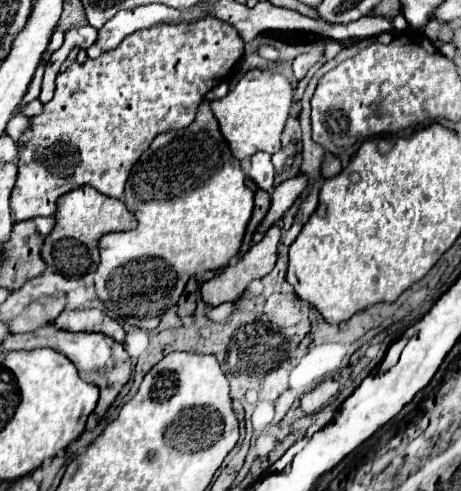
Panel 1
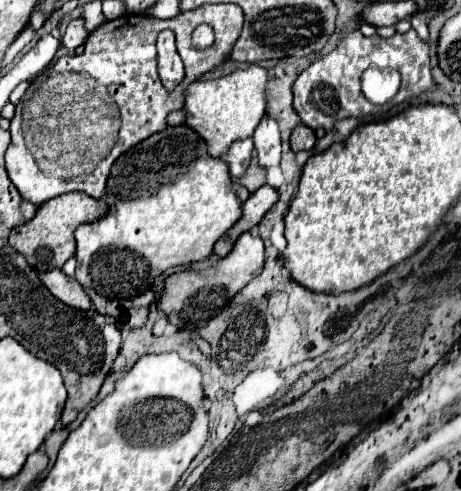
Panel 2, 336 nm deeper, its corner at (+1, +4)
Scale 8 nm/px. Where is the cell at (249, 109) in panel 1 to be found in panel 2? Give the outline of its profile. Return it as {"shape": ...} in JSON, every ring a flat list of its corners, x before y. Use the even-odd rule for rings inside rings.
{"shape":[[249,65,247,69,237,69,235,73,213,81,193,81,185,89,185,125,205,139,209,155,221,157,235,139,253,135,259,121,265,117,265,85,267,71,259,65]]}

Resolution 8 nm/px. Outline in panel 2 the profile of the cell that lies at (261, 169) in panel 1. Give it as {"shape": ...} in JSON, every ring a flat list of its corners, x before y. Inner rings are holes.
{"shape":[[241,139,233,141,233,145,221,155,221,159,229,165,231,177,241,177,251,161,251,151,253,151,253,139]]}

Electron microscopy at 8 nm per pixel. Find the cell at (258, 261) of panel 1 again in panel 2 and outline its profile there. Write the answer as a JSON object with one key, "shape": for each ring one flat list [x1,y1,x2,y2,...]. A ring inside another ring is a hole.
{"shape":[[251,229,237,239,231,253,219,259,217,265,205,271,181,271,167,277,163,293,157,299,157,307,167,315,169,323,185,331,197,331,205,327,213,317,217,317,221,309,231,301,231,297,243,289,245,283,249,283,261,273,263,263,263,239,257,235,255,229]]}

